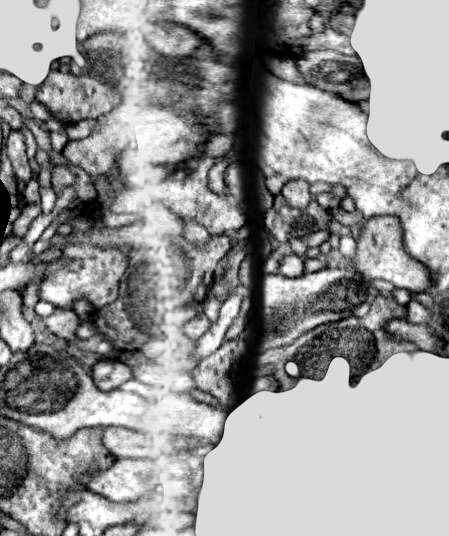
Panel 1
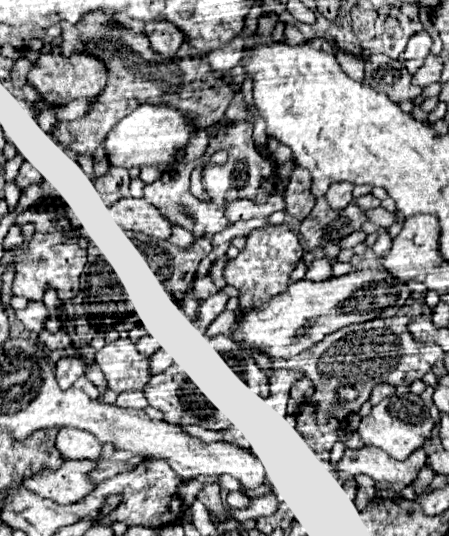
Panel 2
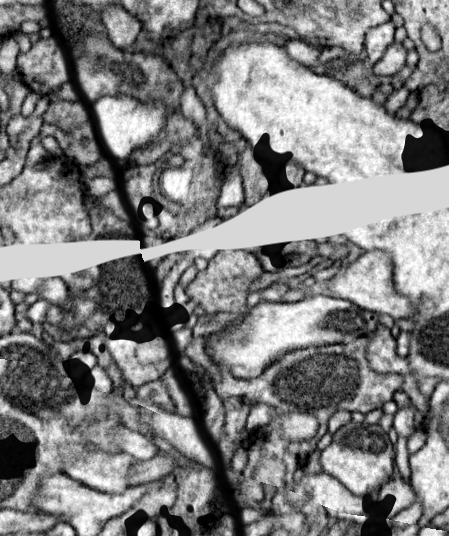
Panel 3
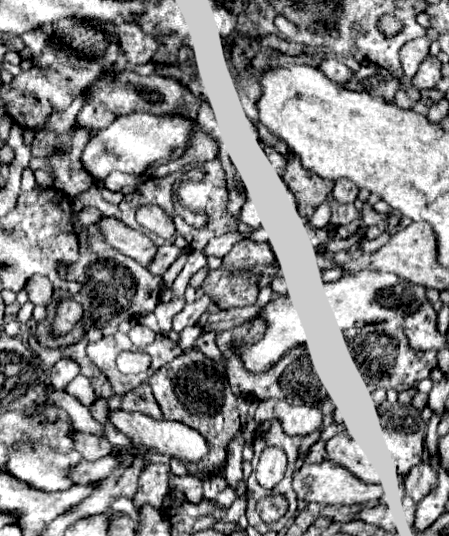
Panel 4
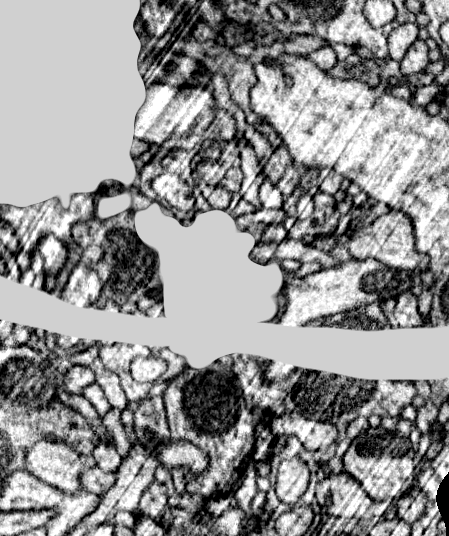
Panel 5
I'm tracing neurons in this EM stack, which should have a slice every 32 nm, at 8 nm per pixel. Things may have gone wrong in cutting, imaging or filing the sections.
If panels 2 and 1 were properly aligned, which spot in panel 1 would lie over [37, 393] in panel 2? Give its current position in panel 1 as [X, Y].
[74, 395]

